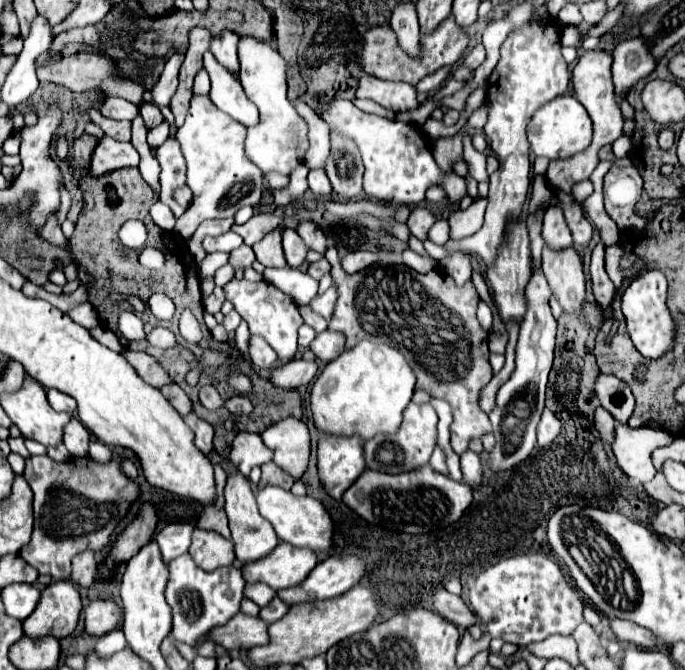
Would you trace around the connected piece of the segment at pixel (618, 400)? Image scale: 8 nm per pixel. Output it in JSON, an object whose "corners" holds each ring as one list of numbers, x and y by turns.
{"corners":[[599,374,595,380,595,396,615,420,627,423,635,407,635,398,627,382,617,376]]}

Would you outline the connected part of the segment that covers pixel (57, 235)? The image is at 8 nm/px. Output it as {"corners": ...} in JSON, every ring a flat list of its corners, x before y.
{"corners":[[55,214,49,218,49,222,45,224,45,228,41,230,41,236,43,236,43,238,49,242,49,244,53,244,53,246,59,246,59,248,63,248,63,246,67,244,67,238,63,236,61,228,57,226]]}

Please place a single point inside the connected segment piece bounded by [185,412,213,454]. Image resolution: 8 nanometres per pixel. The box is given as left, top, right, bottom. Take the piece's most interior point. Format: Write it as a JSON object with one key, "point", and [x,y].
{"point":[203,430]}

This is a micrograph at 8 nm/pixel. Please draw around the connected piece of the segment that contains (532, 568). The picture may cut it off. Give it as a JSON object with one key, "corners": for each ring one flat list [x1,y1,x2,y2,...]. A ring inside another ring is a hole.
{"corners":[[519,554,485,568,469,588,469,606,493,638,525,646,553,634,569,636,583,622,585,602,545,554]]}

